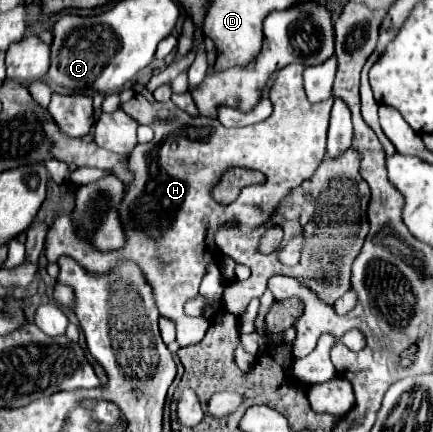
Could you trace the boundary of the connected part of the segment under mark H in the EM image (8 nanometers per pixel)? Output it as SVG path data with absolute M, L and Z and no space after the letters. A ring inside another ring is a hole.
M300 63L278 69L274 85L268 91L274 105L272 115L262 123L240 129L228 129L218 119L204 115L192 117L172 101L150 103L142 93L136 93L128 103L124 103L124 111L138 123L152 127L156 137L152 143L138 145L130 155L134 183L128 187L120 207L128 245L110 253L94 251L84 243L84 239L76 237L68 217L58 217L46 237L46 259L50 263L58 263L64 255L72 257L94 277L108 275L122 259L134 261L154 291L160 315L178 325L182 321L184 303L198 293L206 265L218 265L222 257L214 243L220 223L236 219L244 233L262 225L276 211L280 199L316 171L326 153L332 99L312 105L302 87L302 71L304 65ZM170 143L178 143L178 149L166 149ZM230 167L262 171L268 181L262 187L242 189L236 203L224 207L210 197L210 191L220 181L220 175Z

